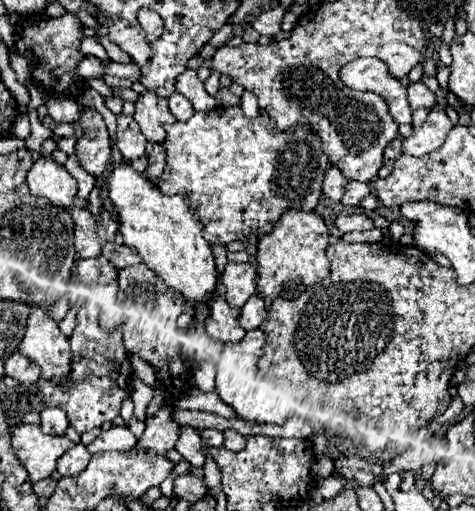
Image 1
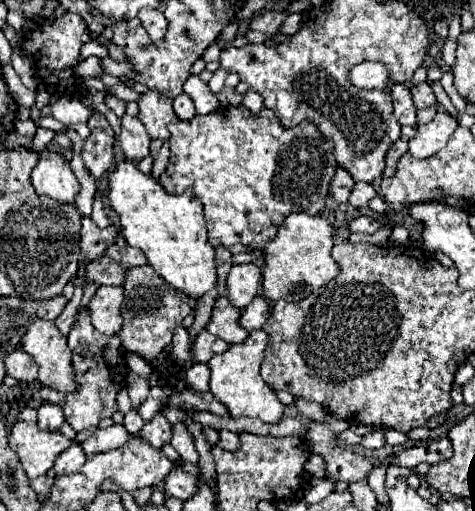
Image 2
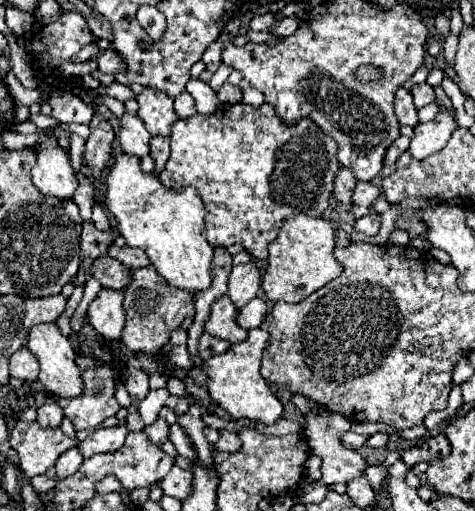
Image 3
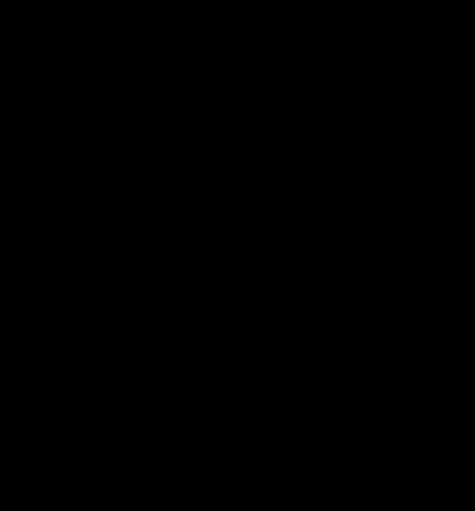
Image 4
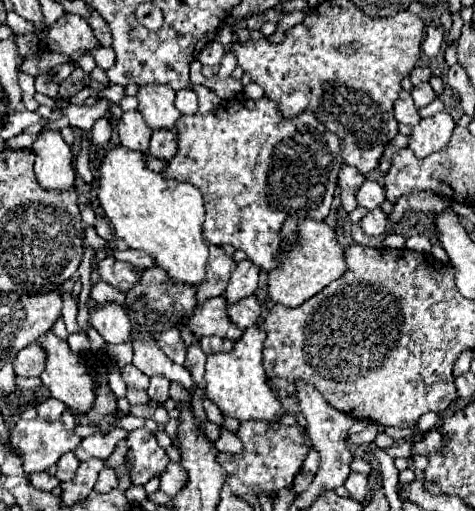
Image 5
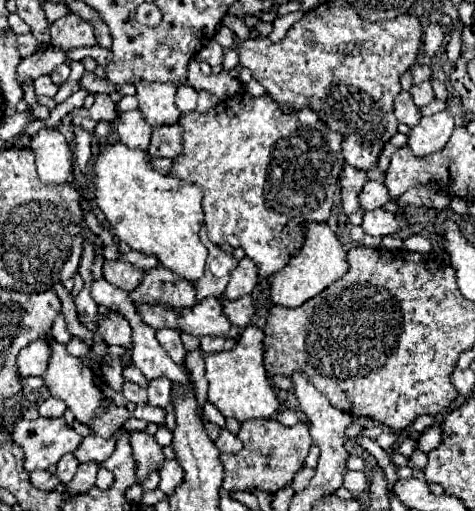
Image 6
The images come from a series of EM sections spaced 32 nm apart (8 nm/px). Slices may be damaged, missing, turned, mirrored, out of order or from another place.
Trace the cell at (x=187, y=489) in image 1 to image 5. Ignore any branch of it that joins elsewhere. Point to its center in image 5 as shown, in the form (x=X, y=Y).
(x=172, y=482)

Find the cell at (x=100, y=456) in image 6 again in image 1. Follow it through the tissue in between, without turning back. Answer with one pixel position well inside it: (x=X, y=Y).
(x=119, y=439)

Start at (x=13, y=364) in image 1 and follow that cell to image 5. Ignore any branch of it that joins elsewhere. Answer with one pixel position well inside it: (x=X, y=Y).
(x=30, y=362)

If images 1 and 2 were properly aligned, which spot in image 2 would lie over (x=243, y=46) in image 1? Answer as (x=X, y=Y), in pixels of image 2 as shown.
(x=247, y=48)

